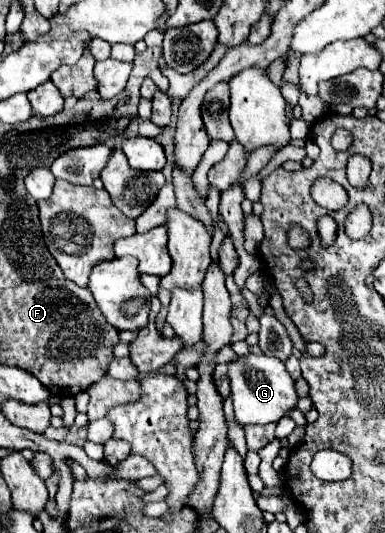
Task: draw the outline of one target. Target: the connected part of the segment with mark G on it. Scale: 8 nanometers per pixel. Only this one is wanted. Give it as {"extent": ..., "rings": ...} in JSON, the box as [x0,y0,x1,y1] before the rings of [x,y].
{"extent":[227,353,297,425],"rings":[[[251,353],[235,357],[227,363],[227,367],[227,375],[231,381],[231,399],[235,407],[235,421],[239,425],[279,421],[287,411],[291,411],[297,405],[295,383],[291,383],[291,377],[279,359],[267,357],[263,353]]]}

